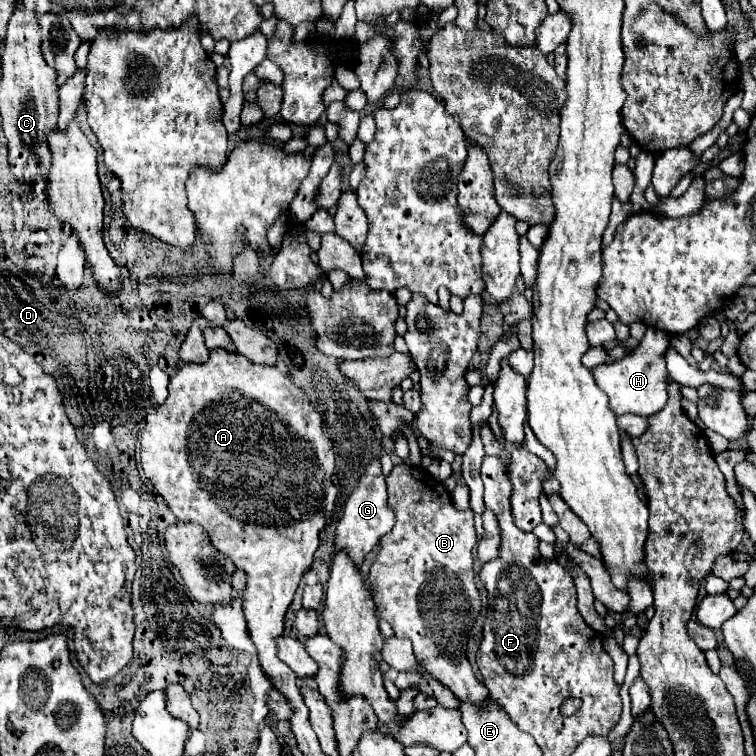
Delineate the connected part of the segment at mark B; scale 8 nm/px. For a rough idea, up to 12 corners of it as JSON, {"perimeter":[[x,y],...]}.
{"perimeter":[[398,464],[396,524],[370,566],[376,612],[458,700],[480,616],[472,510]]}

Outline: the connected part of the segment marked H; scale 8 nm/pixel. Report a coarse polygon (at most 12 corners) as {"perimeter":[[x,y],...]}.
{"perimeter":[[648,328],[630,356],[592,370],[616,416],[666,406],[668,336]]}

